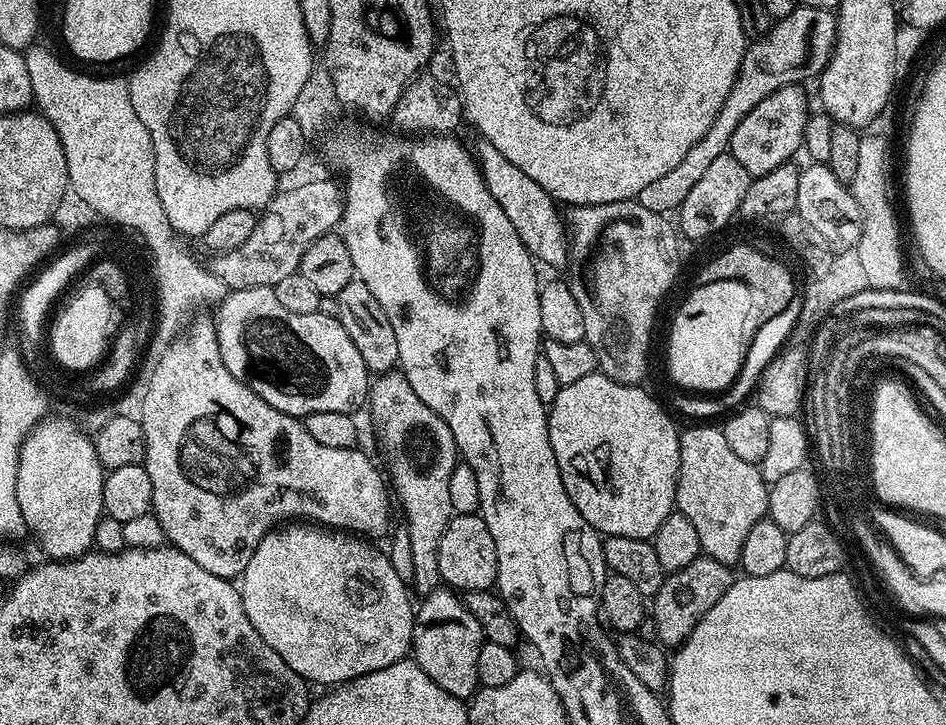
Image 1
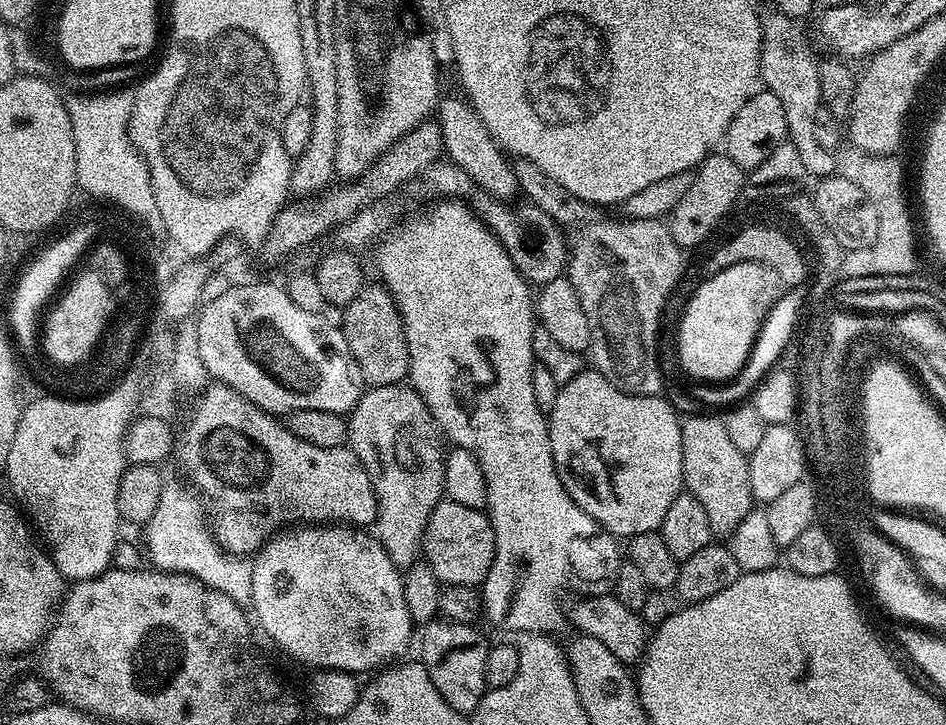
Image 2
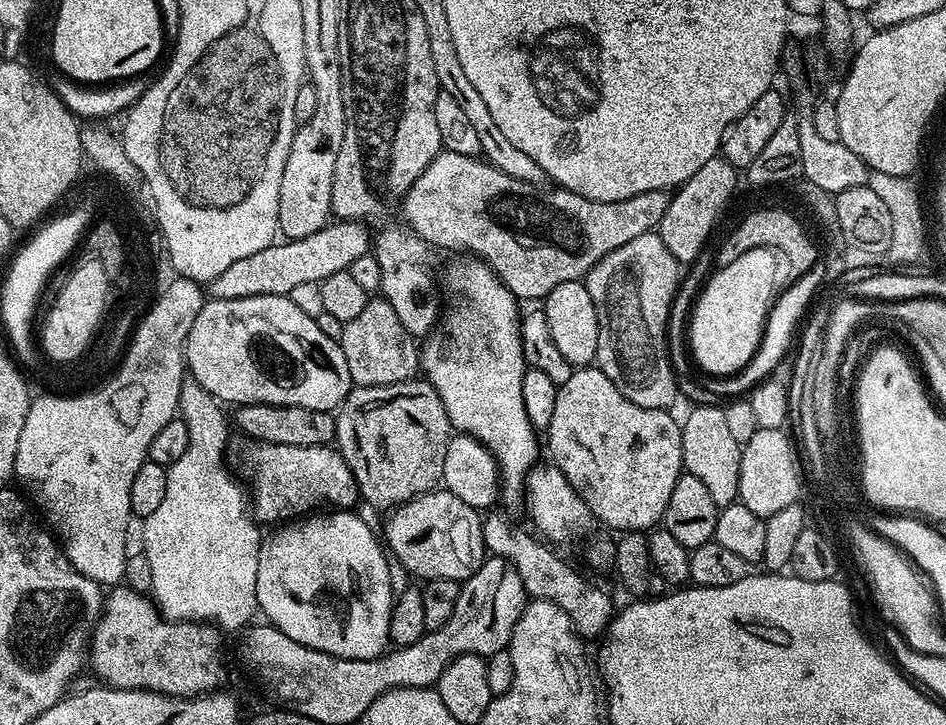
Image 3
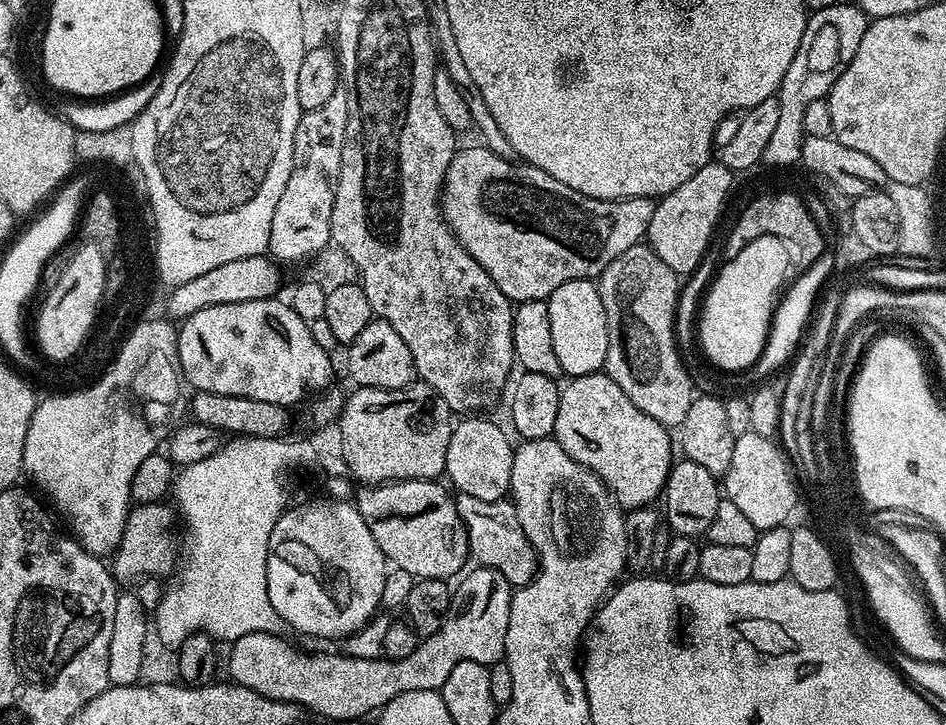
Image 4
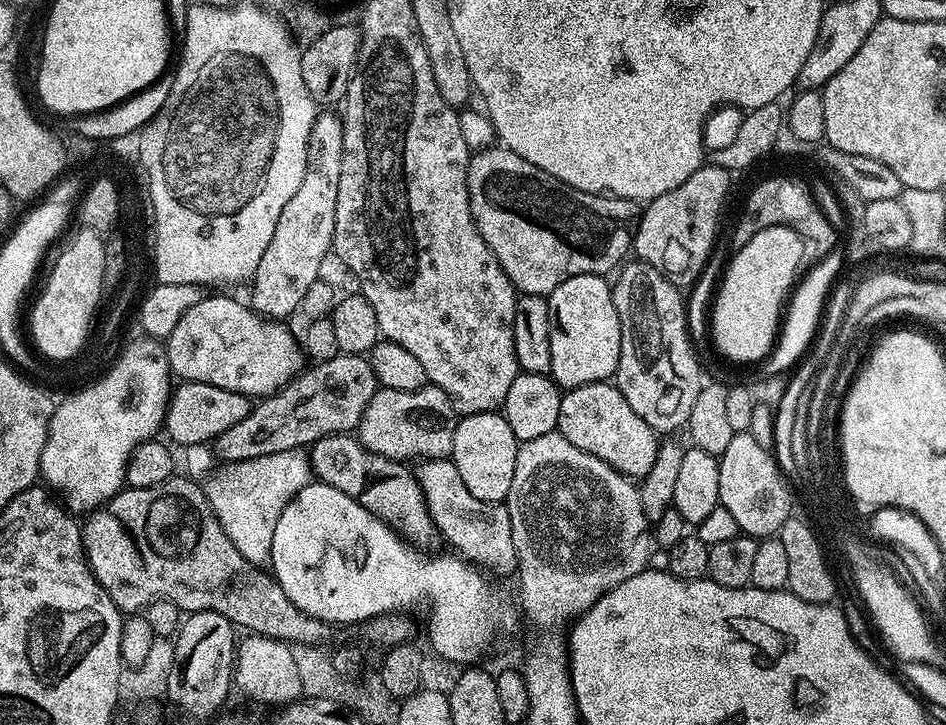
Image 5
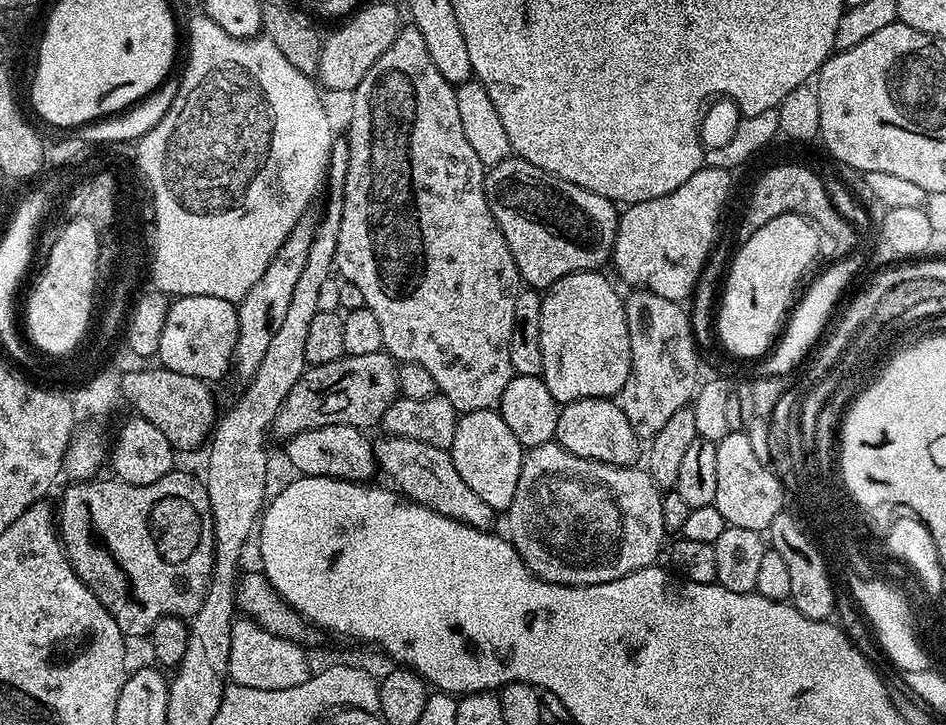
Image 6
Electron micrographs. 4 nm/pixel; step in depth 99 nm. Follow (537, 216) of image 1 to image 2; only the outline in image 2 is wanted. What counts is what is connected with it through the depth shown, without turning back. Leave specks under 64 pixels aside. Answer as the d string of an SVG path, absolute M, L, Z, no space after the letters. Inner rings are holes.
M457 95L458 97L446 96L439 101L434 112L434 123L442 130L444 156L451 163L457 164L472 179L473 185L481 193L491 196L493 200L511 201L515 197L512 195L517 195L520 192L513 161L497 144L490 134L490 130L486 130L482 118L478 118L478 114L467 99L461 98L459 95Z

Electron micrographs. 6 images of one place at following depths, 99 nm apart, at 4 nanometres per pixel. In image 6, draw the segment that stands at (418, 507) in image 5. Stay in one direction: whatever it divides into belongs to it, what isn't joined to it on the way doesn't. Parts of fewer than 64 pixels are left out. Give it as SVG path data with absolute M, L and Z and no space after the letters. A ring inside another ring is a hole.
M318 426L318 430L302 430L302 434L292 436L286 442L286 448L288 448L288 460L297 469L295 470L301 476L332 476L335 480L355 480L357 482L368 482L373 479L372 475L377 475L378 465L376 463L376 455L372 452L372 440L369 439L361 429L354 426Z

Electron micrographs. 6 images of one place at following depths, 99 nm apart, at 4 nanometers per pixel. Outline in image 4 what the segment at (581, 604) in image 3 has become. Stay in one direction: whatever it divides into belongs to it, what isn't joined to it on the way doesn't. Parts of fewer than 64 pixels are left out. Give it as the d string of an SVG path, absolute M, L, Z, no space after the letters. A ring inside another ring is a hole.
M457 495L455 502L468 535L471 559L476 560L475 563L479 567L502 574L502 578L511 582L513 589L526 586L535 578L538 571L536 551L530 538L526 538L526 530L522 530L522 522L518 522L516 507L513 506L511 499L482 502L482 498Z

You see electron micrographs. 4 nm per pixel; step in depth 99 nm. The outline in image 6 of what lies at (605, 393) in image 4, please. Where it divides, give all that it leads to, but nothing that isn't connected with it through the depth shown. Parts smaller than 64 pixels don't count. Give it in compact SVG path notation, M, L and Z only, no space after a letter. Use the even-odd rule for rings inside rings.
M582 398L560 409L555 443L570 454L587 460L597 460L603 464L632 466L642 456L642 441L634 434L630 422L626 422L626 414L615 399Z

